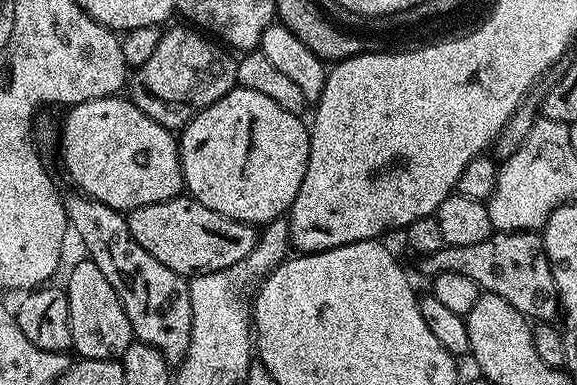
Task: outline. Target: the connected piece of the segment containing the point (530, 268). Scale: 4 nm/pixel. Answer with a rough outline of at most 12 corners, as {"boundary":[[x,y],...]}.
{"boundary":[[492,232],[422,258],[434,279],[456,273],[524,317],[560,312],[543,238]]}

